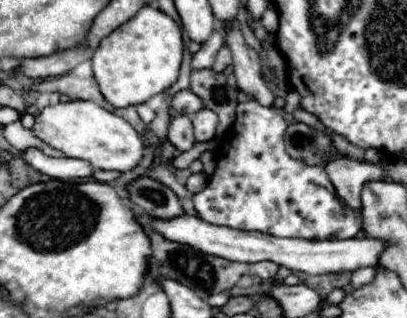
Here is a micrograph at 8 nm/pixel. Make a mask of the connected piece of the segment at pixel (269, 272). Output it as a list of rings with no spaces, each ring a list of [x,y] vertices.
[[[260,261],[260,263],[254,263],[252,267],[254,267],[254,275],[258,279],[262,279],[262,281],[272,279],[276,275],[276,271],[278,271],[278,265],[274,265],[272,261]]]

